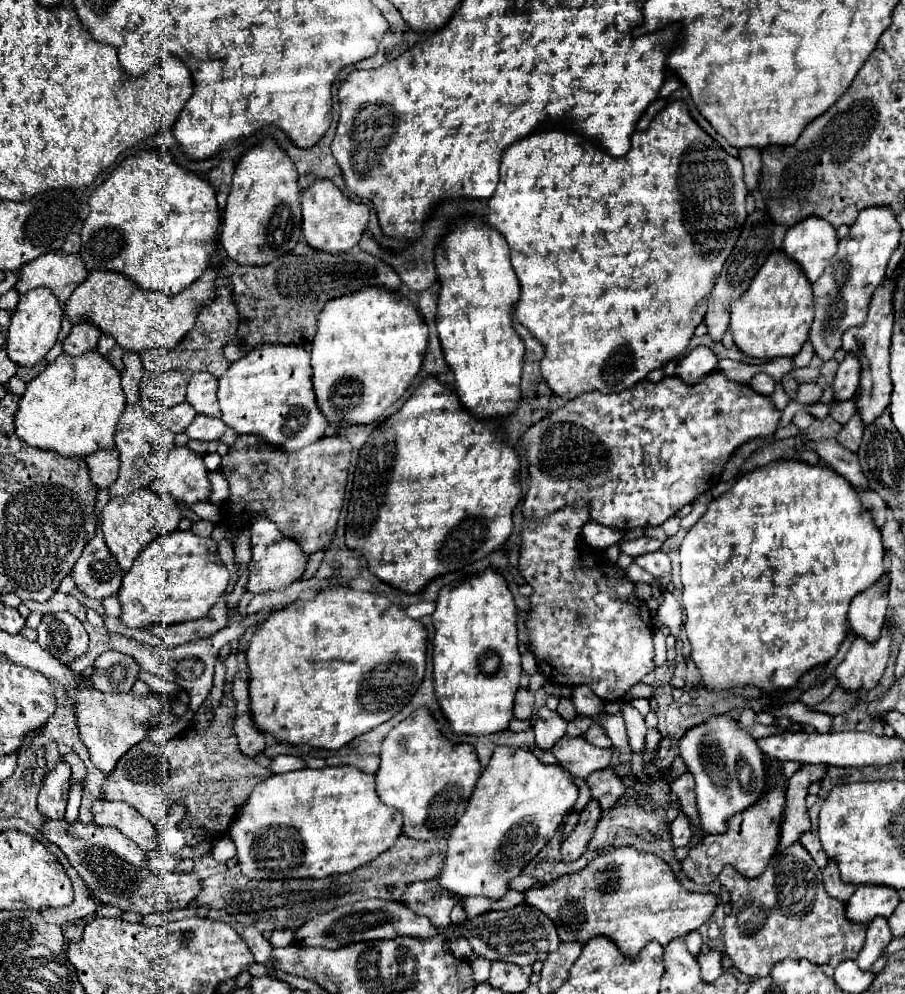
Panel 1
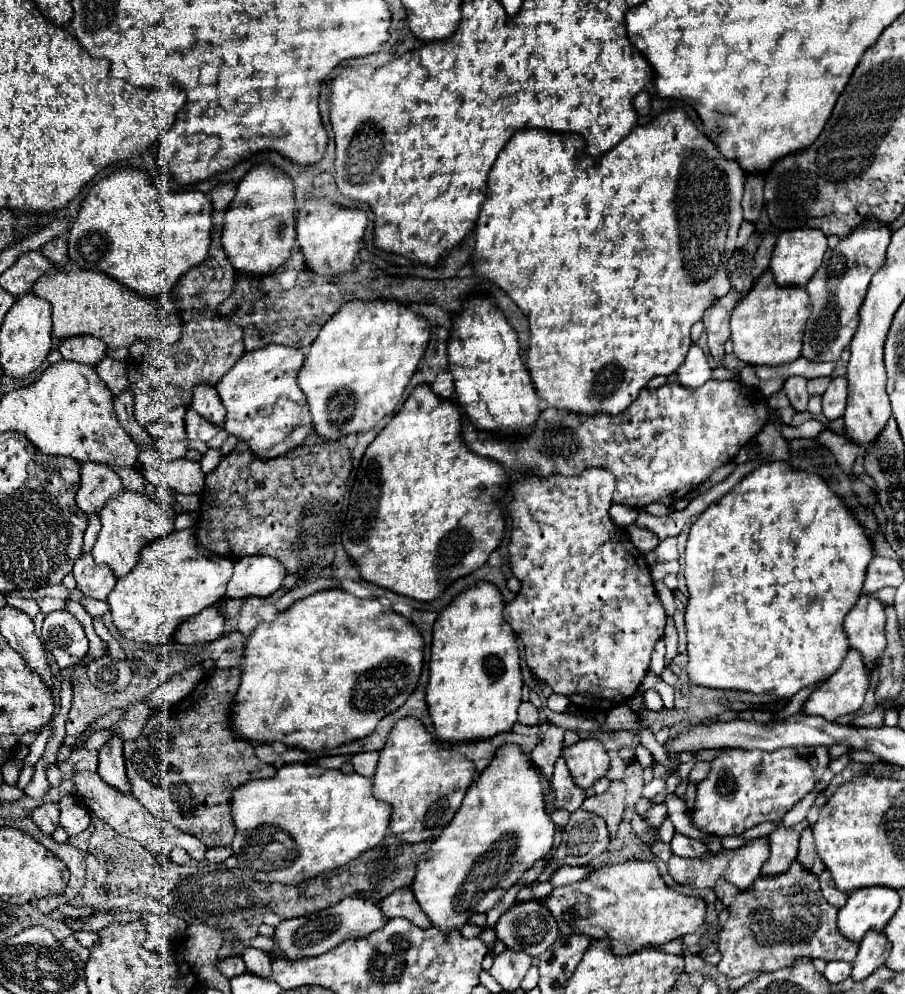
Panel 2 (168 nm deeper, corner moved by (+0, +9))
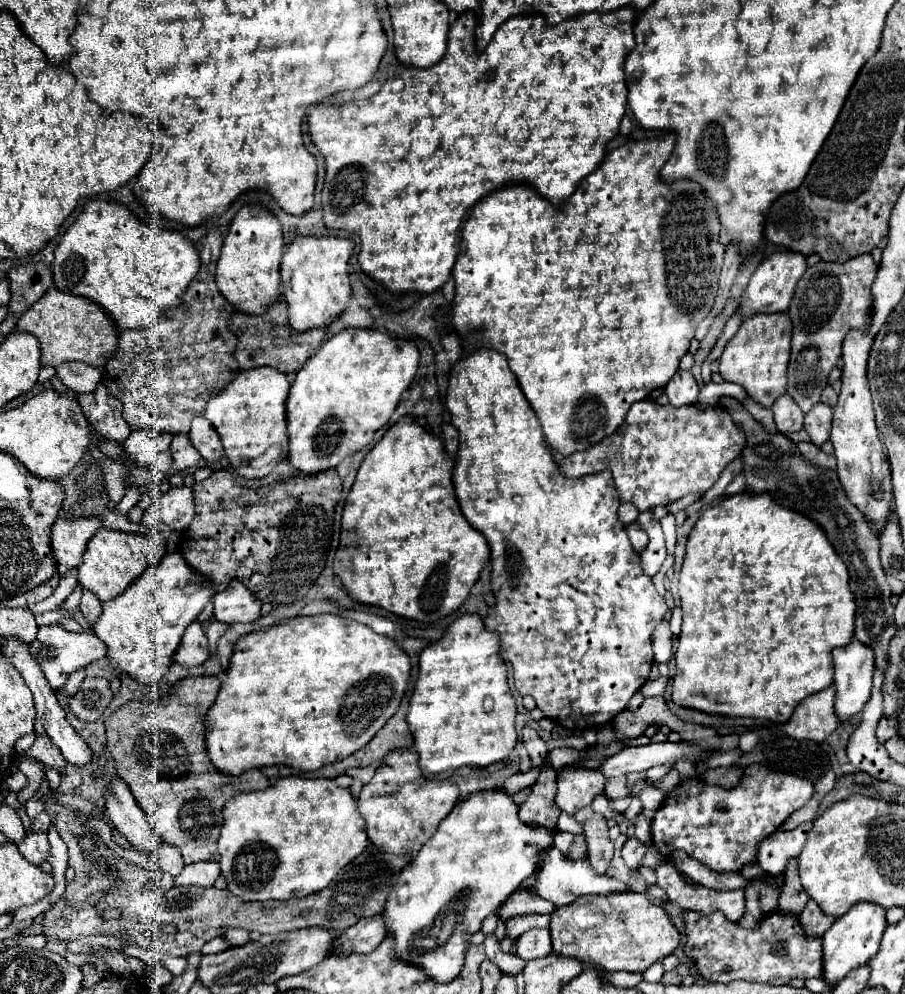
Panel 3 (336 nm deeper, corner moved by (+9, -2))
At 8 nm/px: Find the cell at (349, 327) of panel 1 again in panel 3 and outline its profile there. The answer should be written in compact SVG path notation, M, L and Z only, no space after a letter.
M345 328L321 346L315 358L309 358L297 372L287 398L287 436L289 462L299 474L319 474L337 468L337 464L365 448L375 432L385 426L397 408L401 394L409 388L419 366L419 350L411 340L393 340L389 334L371 328Z

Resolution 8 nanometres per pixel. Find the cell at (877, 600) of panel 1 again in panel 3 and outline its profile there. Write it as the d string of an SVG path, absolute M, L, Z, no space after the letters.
M857 640L845 648L833 650L833 686L835 686L835 714L841 722L863 710L871 696L871 680L875 670L873 650Z

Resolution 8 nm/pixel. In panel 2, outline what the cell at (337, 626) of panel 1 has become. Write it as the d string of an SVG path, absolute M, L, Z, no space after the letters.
M326 589L326 591L318 591L310 597L304 597L300 601L296 601L294 605L290 605L286 611L278 613L274 621L270 623L260 623L246 647L244 647L244 667L242 667L242 683L238 689L238 705L234 707L232 713L232 723L234 729L238 731L240 737L252 741L252 743L274 743L274 741L282 741L288 747L298 747L298 749L306 749L306 751L322 751L322 749L334 749L342 743L354 741L354 739L362 739L366 735L370 735L374 731L374 727L378 725L378 721L396 711L406 699L408 695L416 689L420 673L422 673L422 661L424 661L424 641L422 635L418 631L418 627L406 619L404 615L396 613L392 607L382 605L378 599L358 599L342 589Z

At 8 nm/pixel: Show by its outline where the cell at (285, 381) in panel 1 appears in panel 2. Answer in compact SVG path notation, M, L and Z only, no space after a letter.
M268 345L256 351L246 351L216 383L216 391L226 407L226 433L244 439L260 459L272 459L288 453L302 445L306 435L312 431L308 401L296 383L302 363L304 355L300 349Z

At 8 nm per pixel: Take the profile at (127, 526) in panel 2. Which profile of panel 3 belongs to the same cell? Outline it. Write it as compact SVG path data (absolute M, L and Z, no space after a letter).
M99 528L99 532L87 544L87 550L83 554L83 564L79 566L77 580L85 590L93 592L101 602L107 602L123 594L127 586L143 574L145 568L159 564L165 552L167 552L165 540L161 536L153 536L153 534L135 536L135 534Z

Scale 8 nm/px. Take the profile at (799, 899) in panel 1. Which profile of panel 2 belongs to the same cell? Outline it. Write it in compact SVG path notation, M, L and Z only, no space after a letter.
M798 859L792 861L792 867L784 875L758 877L756 883L748 887L748 891L732 887L732 883L728 883L726 879L716 881L714 891L730 911L730 917L722 927L718 941L718 951L722 953L718 969L728 977L738 977L752 971L778 971L782 967L792 965L796 957L820 957L824 961L854 961L858 953L858 943L846 939L838 929L838 909L828 905L824 901L824 895L820 895L820 881L816 873L804 869L798 863Z

